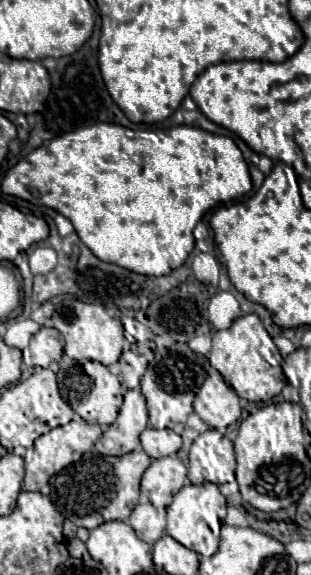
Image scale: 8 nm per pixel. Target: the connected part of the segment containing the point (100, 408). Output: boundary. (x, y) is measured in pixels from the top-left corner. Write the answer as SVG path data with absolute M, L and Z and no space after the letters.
M64 357L60 361L58 371L58 383L62 387L64 399L70 403L70 407L86 421L86 423L98 423L98 425L110 425L116 421L118 411L122 407L122 385L116 375L108 371L102 363L96 361L74 361Z

